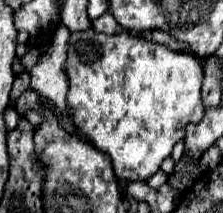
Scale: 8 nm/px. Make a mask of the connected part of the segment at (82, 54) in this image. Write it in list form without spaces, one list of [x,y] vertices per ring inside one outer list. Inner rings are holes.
[[[94,29],[72,33],[64,69],[70,79],[68,105],[74,113],[74,125],[92,141],[92,145],[96,145],[96,149],[112,157],[114,173],[124,181],[152,177],[172,153],[172,147],[184,139],[184,127],[200,121],[206,113],[202,101],[204,69],[200,59],[190,51],[174,51],[126,31],[118,35],[96,33]]]

